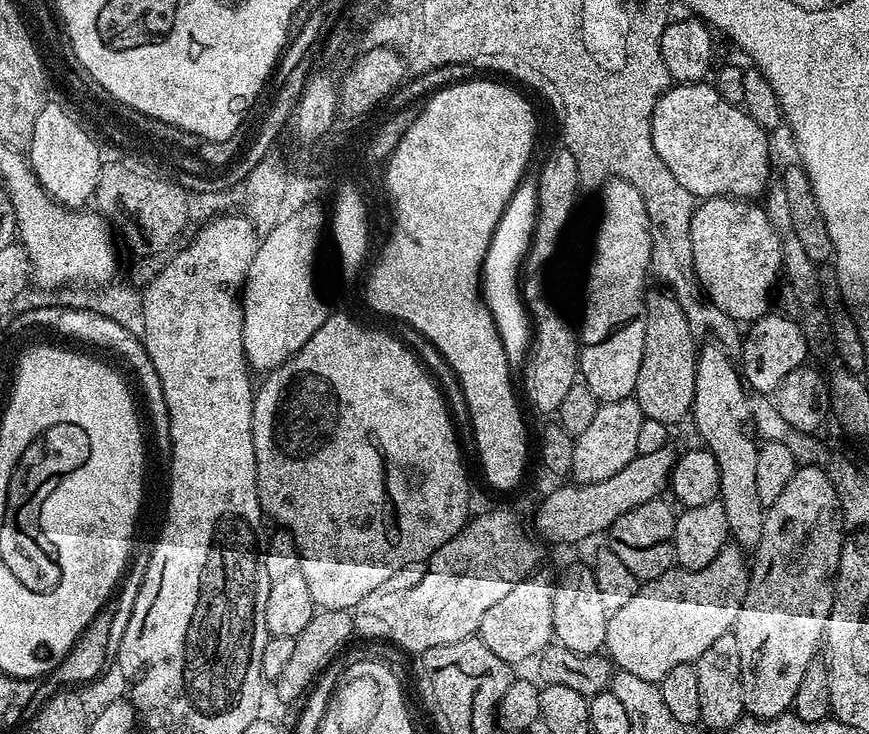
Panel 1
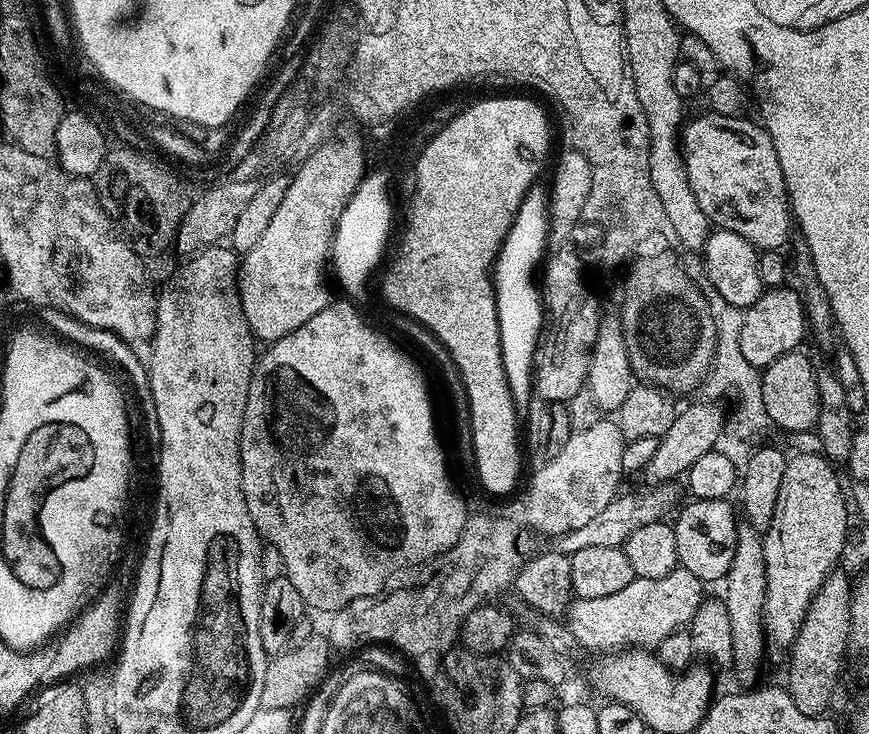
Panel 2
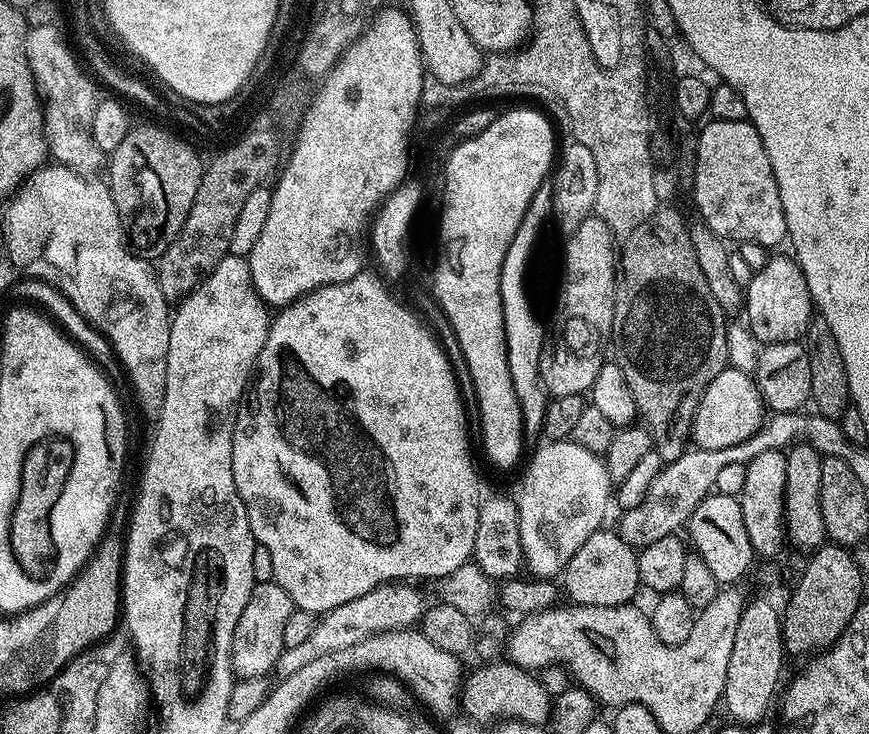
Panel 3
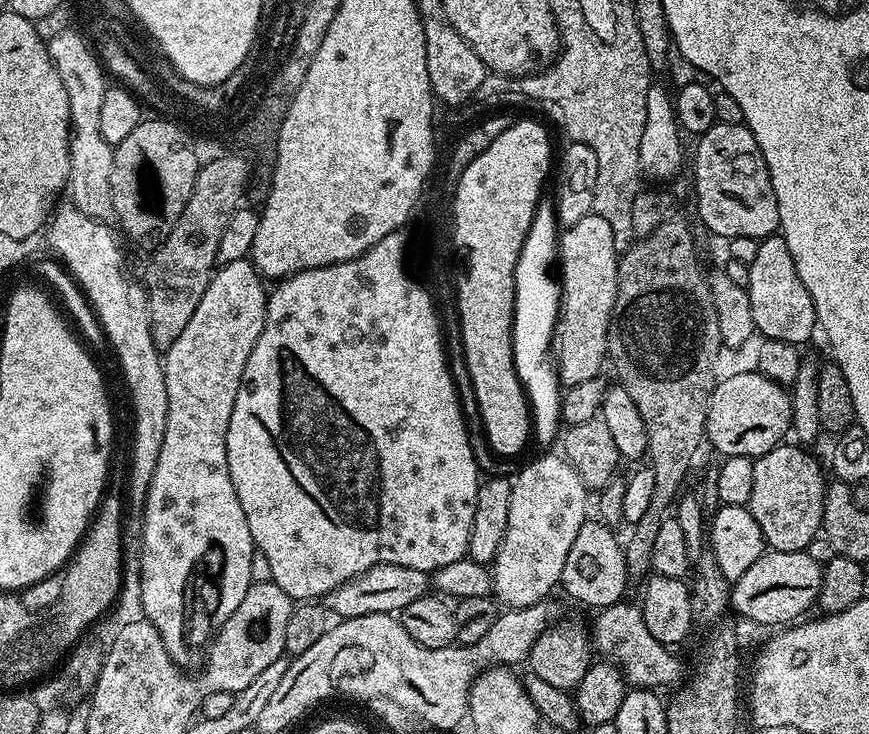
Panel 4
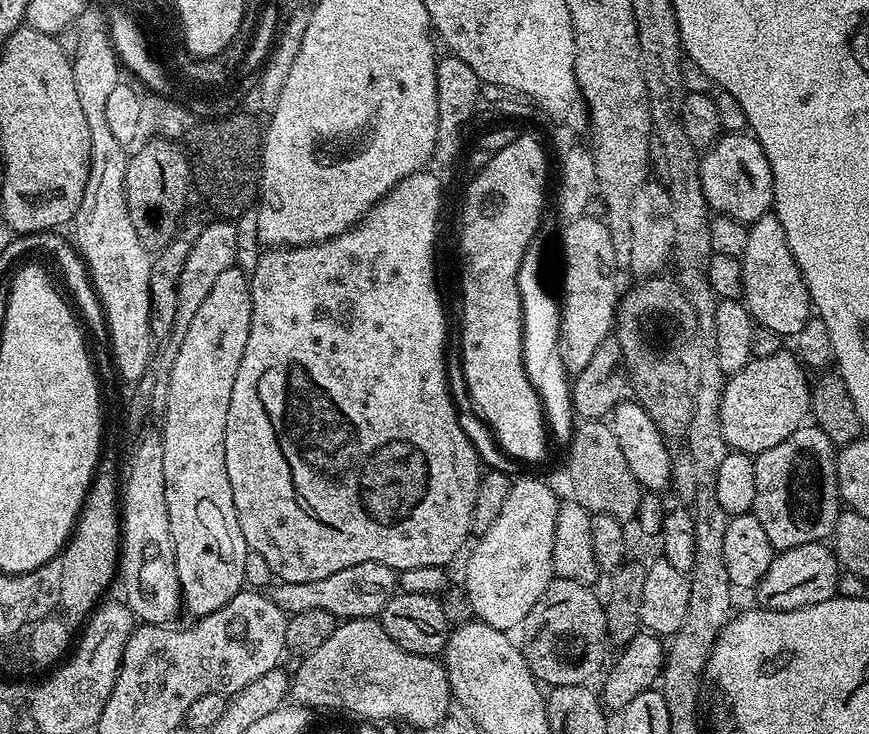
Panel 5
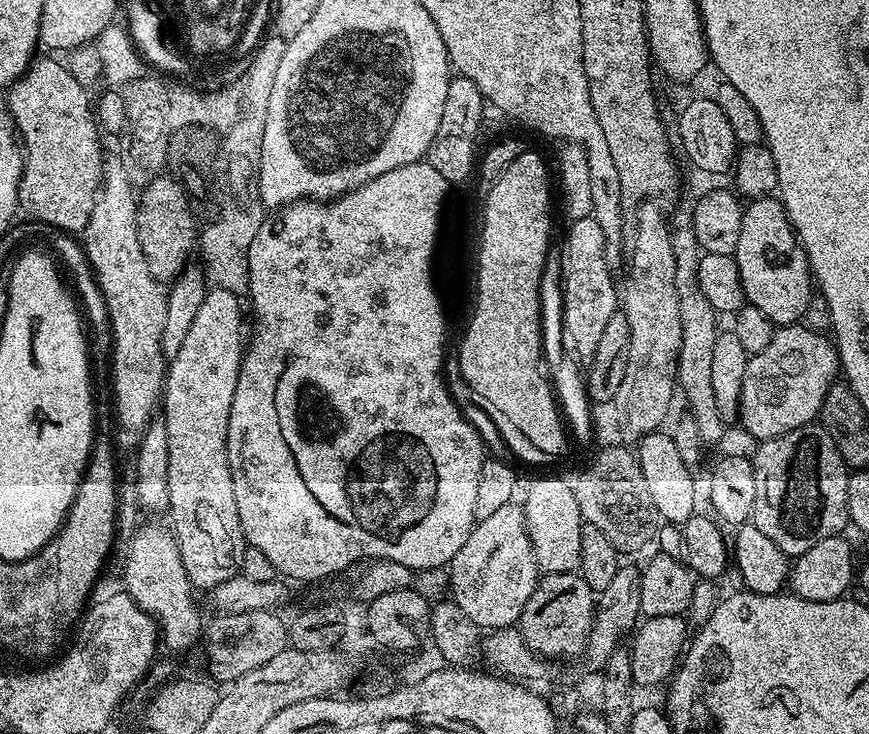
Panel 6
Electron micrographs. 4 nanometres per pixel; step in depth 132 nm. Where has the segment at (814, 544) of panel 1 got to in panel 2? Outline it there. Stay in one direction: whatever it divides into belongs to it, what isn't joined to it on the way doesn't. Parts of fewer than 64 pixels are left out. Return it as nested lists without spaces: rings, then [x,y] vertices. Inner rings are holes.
[[[797,451],[788,456],[786,471],[782,473],[782,486],[778,490],[778,506],[774,506],[774,518],[770,518],[770,526],[762,533],[766,562],[764,634],[769,653],[784,654],[792,647],[802,626],[802,618],[814,594],[818,594],[818,586],[822,586],[824,579],[841,563],[844,555],[844,544],[850,531],[849,505],[846,503],[845,485],[844,488],[840,485],[835,471],[837,472],[837,469],[832,461],[819,452]]]

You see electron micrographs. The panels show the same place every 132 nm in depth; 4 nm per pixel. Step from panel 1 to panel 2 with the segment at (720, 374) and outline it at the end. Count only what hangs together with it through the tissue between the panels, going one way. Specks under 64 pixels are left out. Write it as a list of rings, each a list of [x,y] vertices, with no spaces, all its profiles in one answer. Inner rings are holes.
[[[747,522],[737,525],[738,540],[735,542],[734,559],[722,587],[722,599],[729,611],[730,632],[733,635],[734,658],[732,668],[744,686],[753,685],[758,676],[758,666],[766,656],[767,640],[764,634],[764,606],[766,598],[765,548],[761,533],[756,532]]]

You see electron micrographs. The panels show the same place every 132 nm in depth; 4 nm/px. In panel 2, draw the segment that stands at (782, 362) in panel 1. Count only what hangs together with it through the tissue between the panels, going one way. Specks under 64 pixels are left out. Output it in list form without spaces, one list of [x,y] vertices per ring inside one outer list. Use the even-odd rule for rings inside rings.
[[[781,286],[761,292],[752,307],[743,309],[738,347],[750,366],[763,370],[770,366],[770,362],[782,358],[782,354],[797,351],[804,336],[806,340],[804,303],[792,288]]]

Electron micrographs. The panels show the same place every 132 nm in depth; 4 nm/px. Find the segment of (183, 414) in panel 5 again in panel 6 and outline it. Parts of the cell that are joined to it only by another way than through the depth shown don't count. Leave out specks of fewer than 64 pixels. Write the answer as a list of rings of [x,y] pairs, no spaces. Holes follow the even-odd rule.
[[[213,287],[205,291],[202,307],[194,317],[190,331],[182,341],[182,347],[167,365],[162,393],[162,415],[170,442],[167,511],[172,512],[170,528],[176,537],[182,566],[186,566],[186,574],[193,589],[196,590],[217,588],[231,576],[237,575],[246,547],[242,522],[238,522],[238,506],[234,502],[234,482],[228,465],[230,402],[234,402],[234,390],[238,386],[242,359],[240,302],[241,297],[230,289]]]

